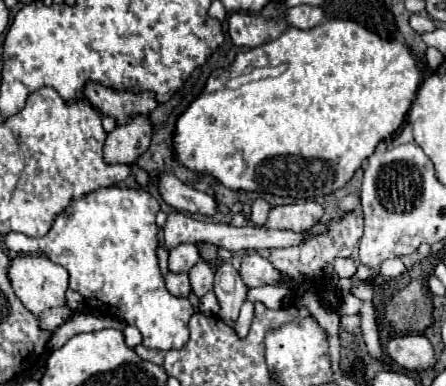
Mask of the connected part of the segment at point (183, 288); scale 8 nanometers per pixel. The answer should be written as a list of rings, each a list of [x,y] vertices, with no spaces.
[[[167,273],[165,275],[165,283],[167,283],[167,289],[173,295],[187,297],[191,293],[191,285],[189,285],[189,275],[187,273]]]

